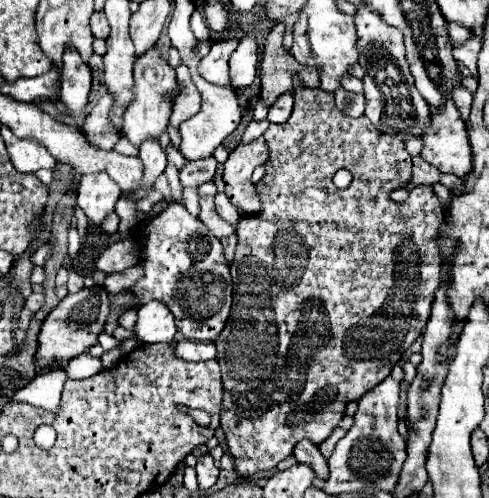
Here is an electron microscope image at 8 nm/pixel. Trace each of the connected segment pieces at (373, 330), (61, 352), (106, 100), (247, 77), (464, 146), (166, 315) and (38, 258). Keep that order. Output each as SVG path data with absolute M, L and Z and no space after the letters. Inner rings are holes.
M296 80L294 98L296 98L296 104L294 104L294 112L292 112L290 120L284 124L270 124L270 128L264 132L264 140L270 150L270 158L264 164L264 168L266 168L264 178L256 184L256 192L262 200L262 214L246 216L246 218L240 218L240 222L238 222L238 228L236 228L238 246L236 246L234 262L230 264L230 274L232 274L232 282L234 282L234 304L232 304L230 318L228 318L224 330L220 332L220 336L214 342L216 350L218 350L216 360L222 368L222 386L224 386L222 430L226 434L226 444L228 444L230 456L234 460L234 466L242 476L252 476L260 470L276 468L278 462L282 462L284 458L288 458L292 454L294 446L300 440L310 440L316 446L322 444L332 434L332 430L338 426L338 422L344 418L348 402L360 400L368 390L372 390L376 384L380 384L390 374L392 366L410 348L410 344L418 336L422 336L424 326L430 316L434 292L436 292L436 288L440 288L440 282L442 282L442 260L438 254L436 230L440 230L446 216L444 216L444 208L442 208L438 196L432 192L430 186L424 186L424 196L408 196L404 202L390 200L390 192L396 188L404 188L412 178L412 158L410 158L404 142L398 136L380 132L366 116L348 118L346 114L342 114L336 108L334 94L324 92L320 88L308 90L308 88L300 86L300 80ZM340 168L346 168L352 174L352 184L346 190L336 188L332 182L332 176ZM406 228L410 228L410 236L406 236L402 232Z
M94 286L92 290L82 288L80 292L62 298L60 304L42 322L42 330L38 334L38 350L34 356L36 364L42 368L54 364L66 364L68 360L86 352L90 346L98 342L98 334L104 330L108 314L110 314L110 298L106 290L100 286Z
M106 94L98 100L98 104L92 108L90 116L84 120L80 128L86 140L100 150L112 150L114 144L120 140L120 134L112 128L112 124L108 124L110 108L112 108L112 96Z
M246 36L230 56L230 86L242 90L254 82L258 64L258 48L254 36Z
M448 100L444 104L444 108L430 112L430 124L424 130L422 142L424 142L424 146L422 146L420 158L426 160L428 164L436 166L440 172L462 178L468 174L468 168L472 168L472 150L468 148L468 134L464 128L464 120L452 100Z
M154 300L138 308L138 322L134 326L134 340L138 344L172 342L174 334L176 334L176 324L166 304Z
M47 243L39 248L32 257L32 262L36 266L43 266L52 254L52 244Z

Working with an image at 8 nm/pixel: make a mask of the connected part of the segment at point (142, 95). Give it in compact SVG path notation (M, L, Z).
M152 46L150 50L146 50L136 58L134 82L136 82L136 100L128 106L128 112L124 114L124 134L132 144L140 146L146 138L160 138L162 130L166 130L168 126L172 104L178 96L176 70L164 60L162 52L156 46Z

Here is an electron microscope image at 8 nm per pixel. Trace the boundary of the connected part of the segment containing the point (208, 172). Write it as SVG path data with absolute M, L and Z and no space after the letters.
M210 156L206 160L198 162L186 162L180 170L180 182L182 186L200 186L204 182L210 182L216 174L216 160Z

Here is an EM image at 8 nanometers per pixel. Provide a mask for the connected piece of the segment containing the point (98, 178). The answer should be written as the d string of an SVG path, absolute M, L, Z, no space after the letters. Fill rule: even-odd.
M92 172L80 178L76 198L88 220L98 226L106 214L114 212L114 204L120 194L120 186L106 172Z

